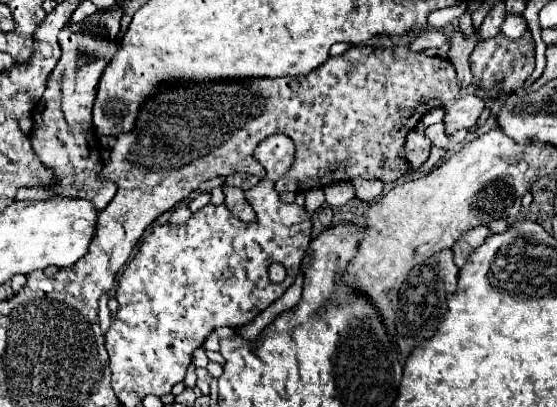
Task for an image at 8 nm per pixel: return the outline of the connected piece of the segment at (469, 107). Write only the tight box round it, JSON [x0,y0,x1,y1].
[443,95,485,135]

